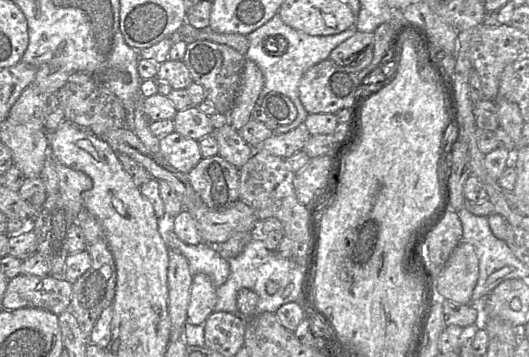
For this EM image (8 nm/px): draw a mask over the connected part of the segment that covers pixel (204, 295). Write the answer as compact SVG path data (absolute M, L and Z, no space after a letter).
M207 274L193 275L190 301L187 308L187 323L192 325L204 324L214 310L217 299L216 289Z

